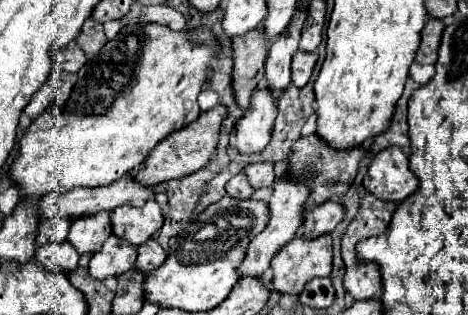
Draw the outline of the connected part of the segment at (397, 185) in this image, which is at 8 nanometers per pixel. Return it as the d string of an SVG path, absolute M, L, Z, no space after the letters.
M386 147L376 153L362 183L374 197L398 203L418 189L418 179L408 167L408 155L400 147Z

